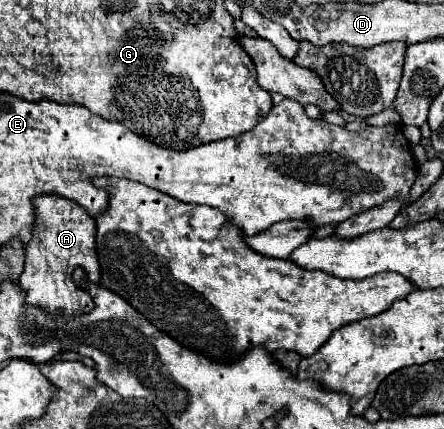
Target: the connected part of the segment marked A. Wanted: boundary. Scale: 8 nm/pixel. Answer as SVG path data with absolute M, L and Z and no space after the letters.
M41 194L33 198L35 222L31 240L25 244L25 268L19 284L27 290L27 304L39 306L47 312L63 310L65 316L91 310L95 304L87 292L77 290L71 274L75 268L83 268L91 282L99 282L99 260L95 252L95 218L87 214L83 206L73 200Z

